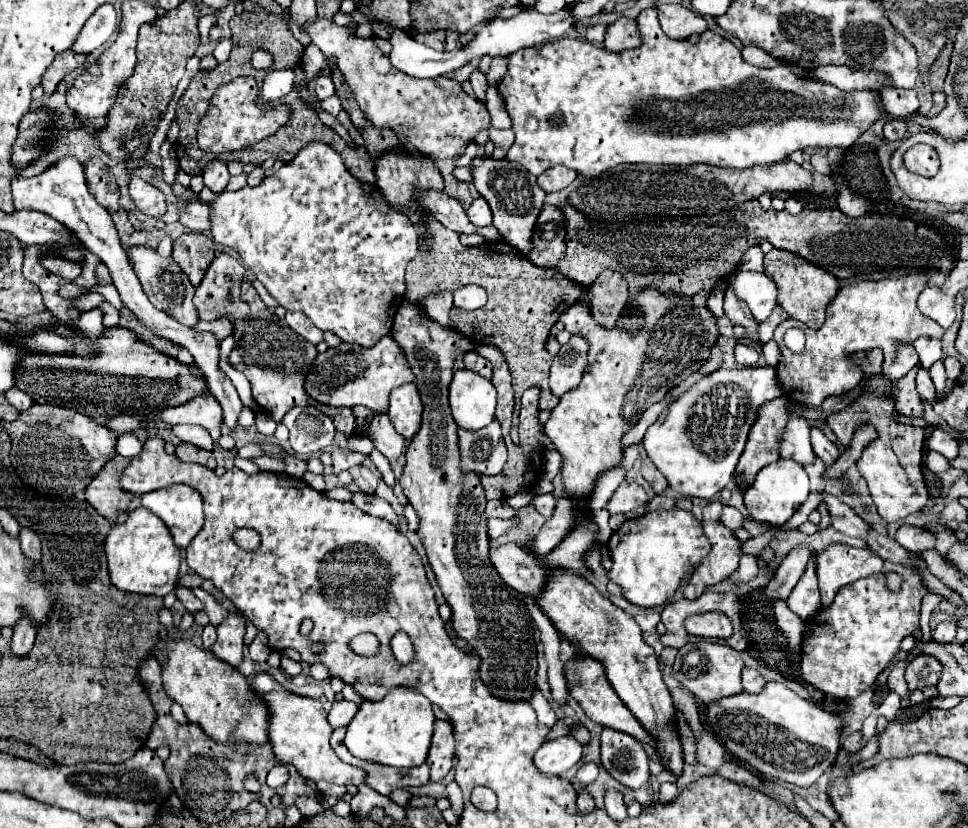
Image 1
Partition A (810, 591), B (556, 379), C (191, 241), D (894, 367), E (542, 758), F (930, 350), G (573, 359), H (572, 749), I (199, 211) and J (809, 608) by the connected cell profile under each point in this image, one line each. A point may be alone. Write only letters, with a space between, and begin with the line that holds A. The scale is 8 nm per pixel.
A J
B G
C
D
E H
F
I

